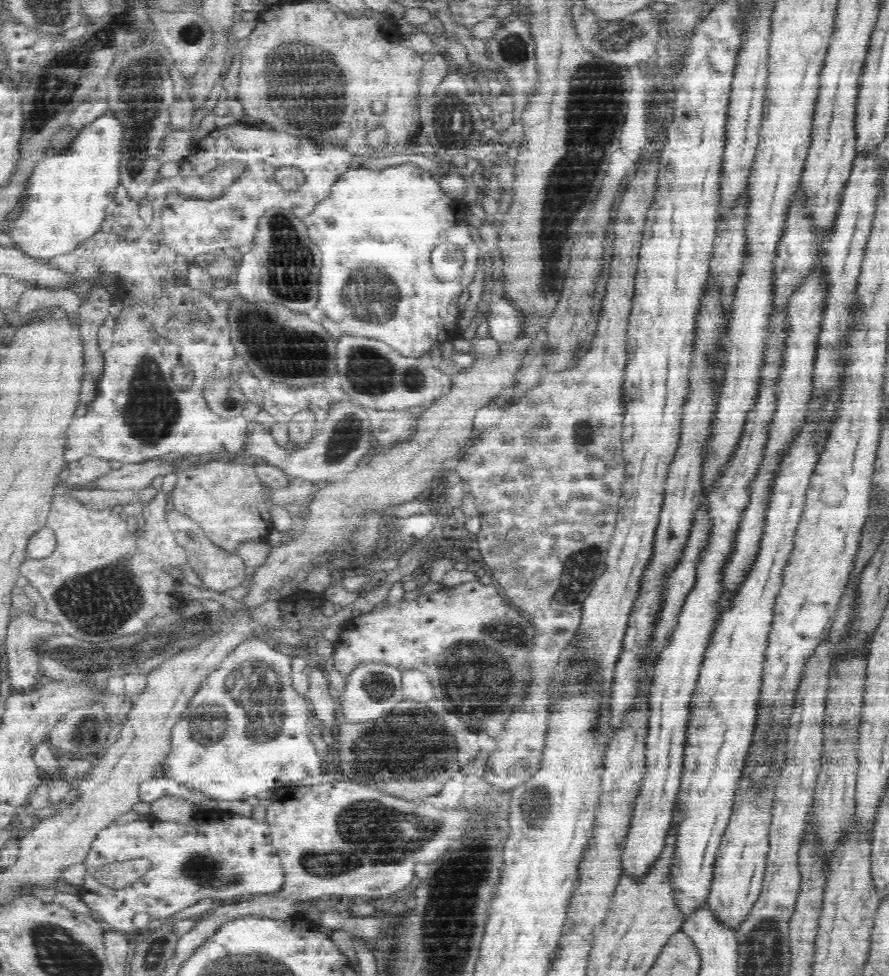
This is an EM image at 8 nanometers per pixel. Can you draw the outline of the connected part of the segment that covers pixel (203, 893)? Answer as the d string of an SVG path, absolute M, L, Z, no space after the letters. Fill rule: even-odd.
M232 816L230 820L218 820L218 822L206 822L206 820L192 820L188 824L176 824L174 822L124 822L124 824L110 824L104 828L92 842L86 860L83 862L86 874L79 886L79 898L100 914L106 922L106 926L120 932L135 934L136 928L131 921L136 914L144 912L154 919L161 919L173 915L188 906L194 906L200 900L212 898L216 904L222 904L224 900L248 896L248 894L270 894L279 892L286 882L285 870L282 861L278 857L271 840L271 829L268 820L256 820L252 816ZM146 859L150 866L130 885L113 890L96 881L93 872L101 866L115 862Z

